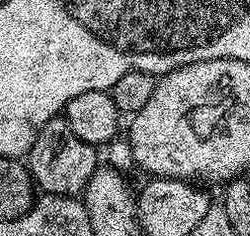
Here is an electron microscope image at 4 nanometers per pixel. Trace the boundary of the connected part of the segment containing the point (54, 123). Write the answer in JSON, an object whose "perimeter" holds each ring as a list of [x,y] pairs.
{"perimeter":[[[64,118],[49,120],[40,130],[36,142],[32,142],[24,163],[30,170],[30,177],[35,185],[48,196],[81,197],[82,191],[88,186],[88,178],[100,167],[99,149],[88,142],[80,142],[76,134],[72,134],[72,126]]]}

